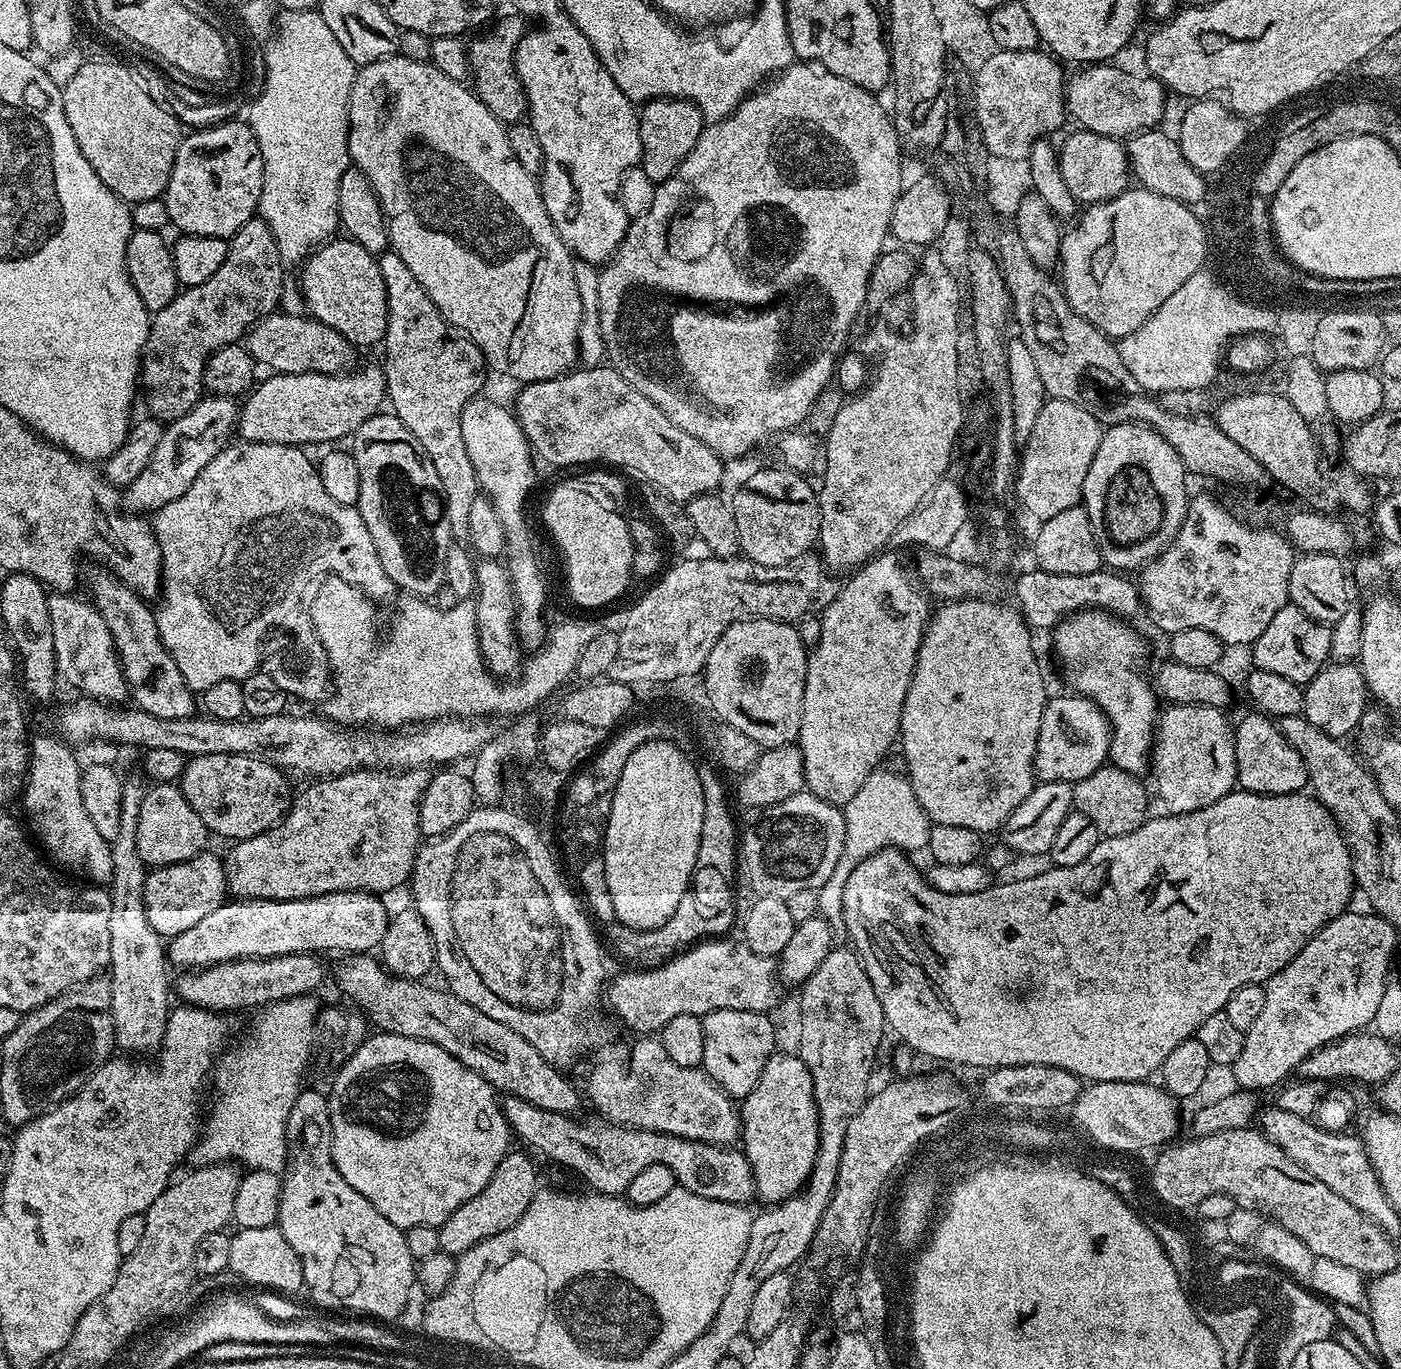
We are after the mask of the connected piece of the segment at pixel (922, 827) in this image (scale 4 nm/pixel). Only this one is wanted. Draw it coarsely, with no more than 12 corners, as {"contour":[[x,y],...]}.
{"contour":[[877,770],[842,806],[846,842],[817,913],[844,927],[842,890],[883,848],[927,849],[907,775]]}

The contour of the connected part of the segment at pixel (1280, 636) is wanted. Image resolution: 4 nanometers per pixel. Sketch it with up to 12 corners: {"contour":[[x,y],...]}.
{"contour":[[1285,604],[1252,664],[1306,685],[1332,656],[1332,629]]}

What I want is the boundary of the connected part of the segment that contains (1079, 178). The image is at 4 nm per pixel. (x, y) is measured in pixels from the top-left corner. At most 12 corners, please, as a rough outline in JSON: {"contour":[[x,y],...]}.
{"contour":[[1075,130],[1058,148],[1062,178],[1081,205],[1130,184],[1128,149]]}

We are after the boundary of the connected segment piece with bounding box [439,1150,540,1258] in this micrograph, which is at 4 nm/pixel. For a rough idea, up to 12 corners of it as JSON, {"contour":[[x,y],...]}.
{"contour":[[525,1151],[504,1155],[483,1190],[440,1225],[459,1257],[509,1229],[540,1185]]}

